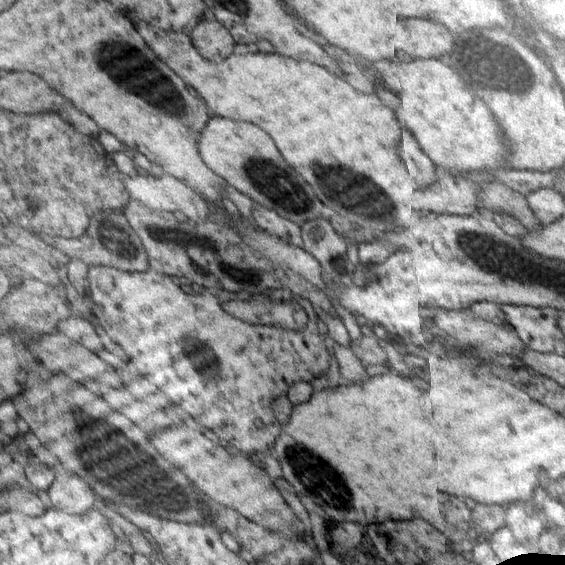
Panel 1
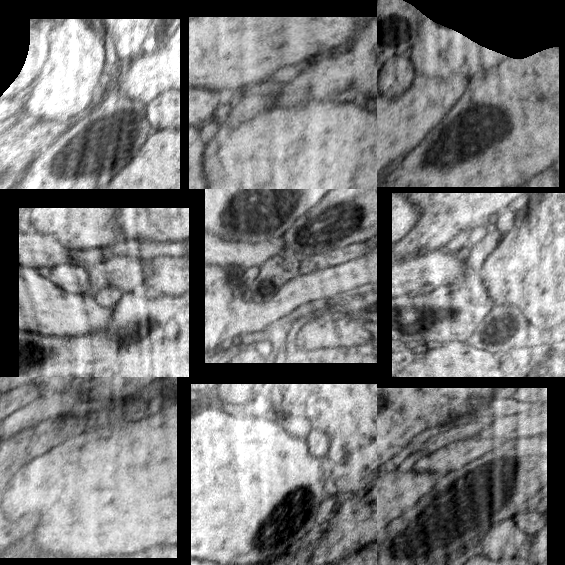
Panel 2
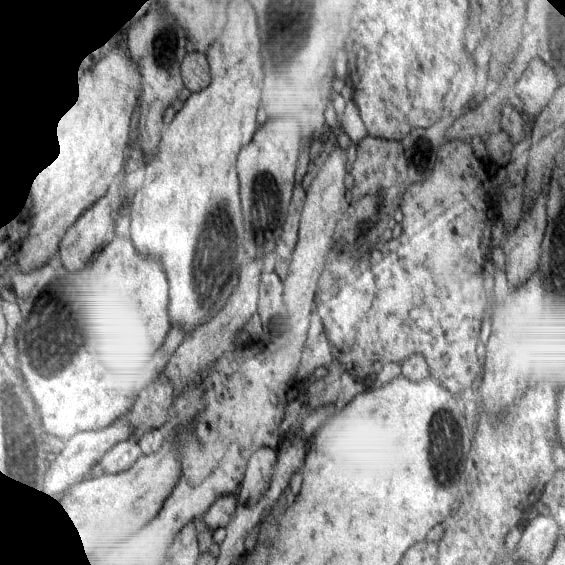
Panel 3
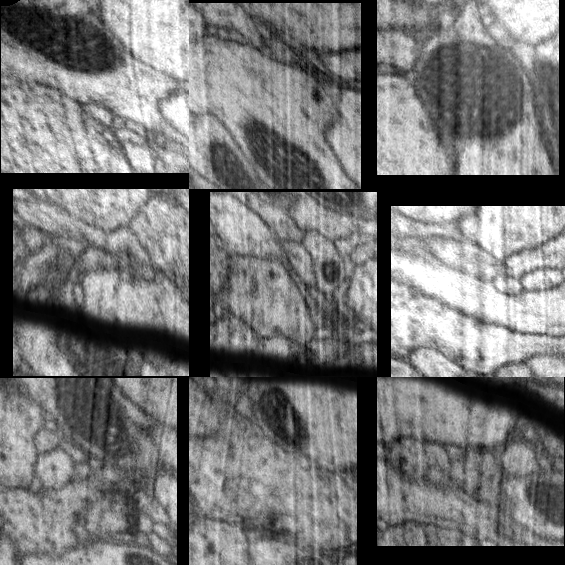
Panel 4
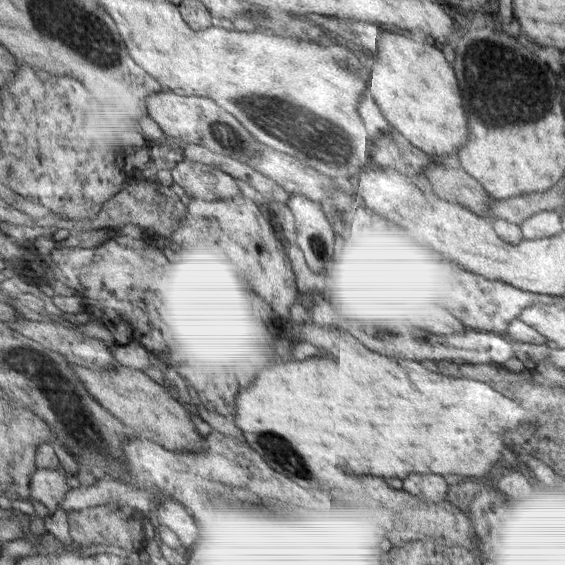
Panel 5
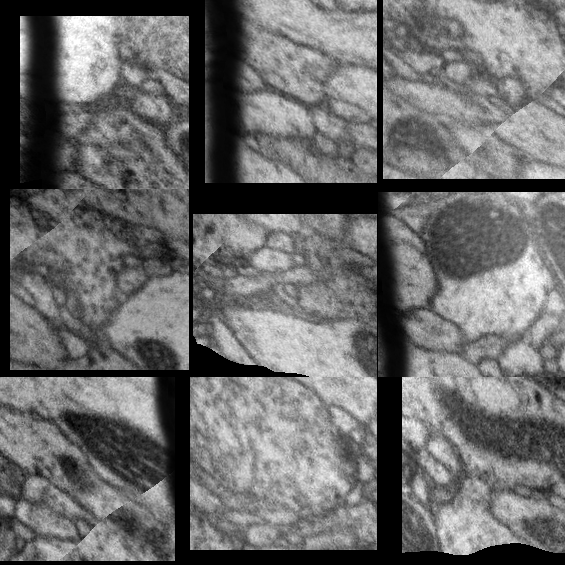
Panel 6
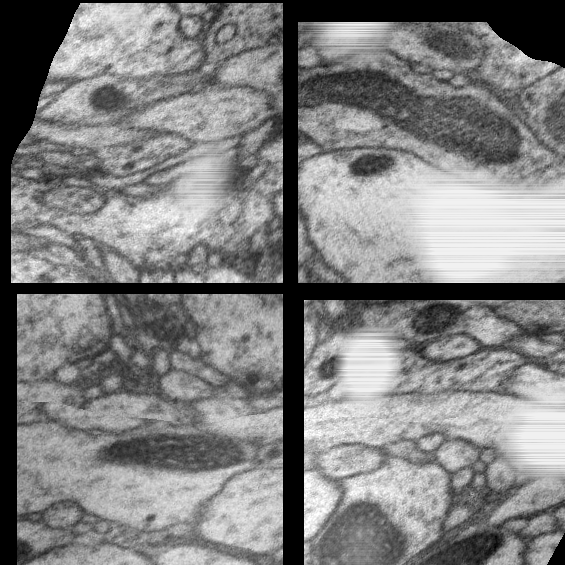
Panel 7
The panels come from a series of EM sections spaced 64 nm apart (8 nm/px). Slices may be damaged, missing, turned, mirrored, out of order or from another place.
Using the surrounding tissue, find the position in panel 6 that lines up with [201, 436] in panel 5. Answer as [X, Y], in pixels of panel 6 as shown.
[81, 357]

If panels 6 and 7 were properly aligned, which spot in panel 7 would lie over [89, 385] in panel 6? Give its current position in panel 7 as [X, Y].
[126, 486]

